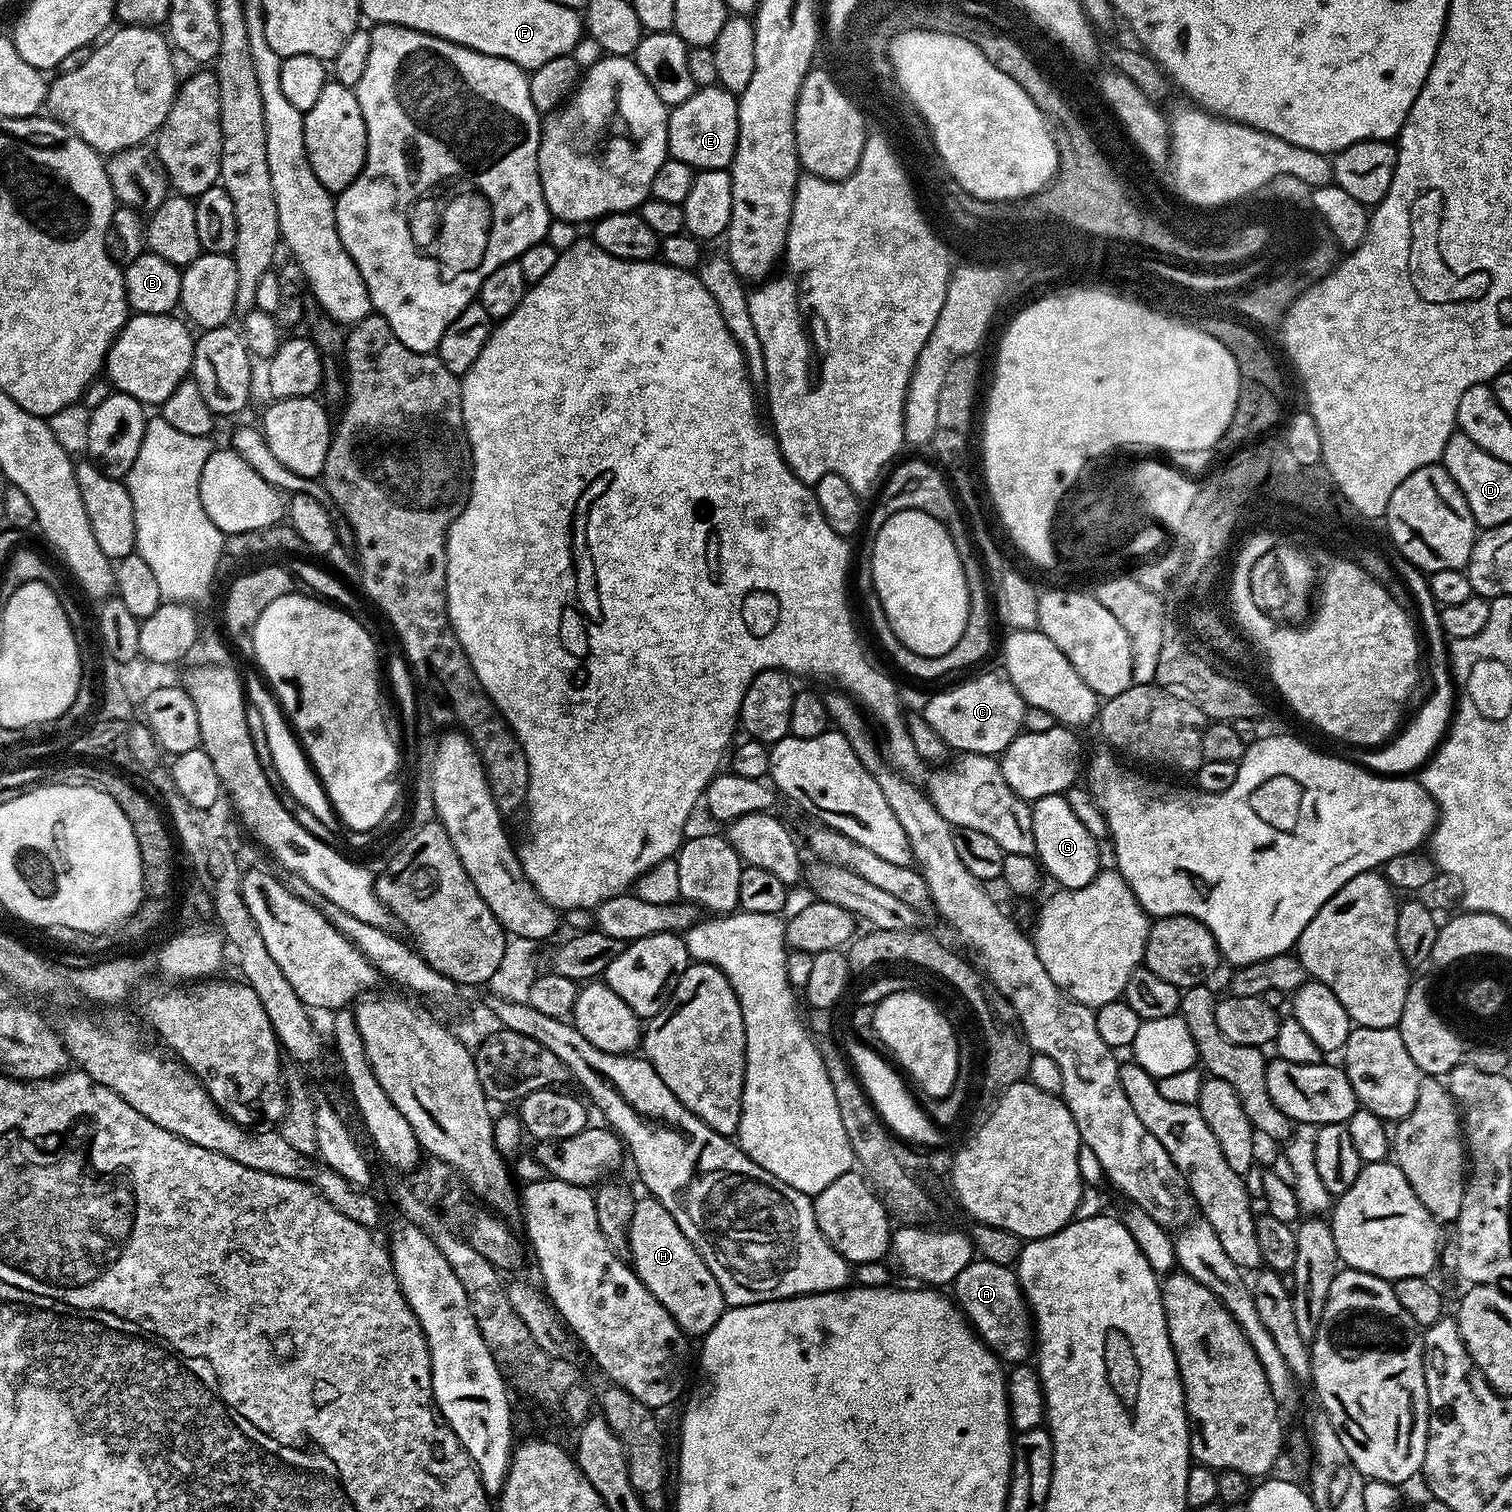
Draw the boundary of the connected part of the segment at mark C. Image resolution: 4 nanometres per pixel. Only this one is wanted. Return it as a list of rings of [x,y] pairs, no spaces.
[[[996,672],[976,676],[945,692],[936,692],[925,702],[922,714],[926,722],[938,730],[949,749],[960,754],[973,752],[999,757],[1008,749],[1015,736],[1020,735],[1024,728],[1025,702],[1016,687],[1008,681],[1008,677]]]

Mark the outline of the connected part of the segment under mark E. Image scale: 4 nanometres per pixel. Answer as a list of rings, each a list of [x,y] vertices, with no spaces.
[[[697,87],[686,102],[675,105],[668,114],[668,153],[674,160],[681,160],[691,168],[727,169],[736,153],[738,142],[737,97],[722,87]]]

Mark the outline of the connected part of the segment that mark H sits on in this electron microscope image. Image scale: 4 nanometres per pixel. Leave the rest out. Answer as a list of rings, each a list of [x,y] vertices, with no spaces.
[[[651,1198],[637,1199],[634,1214],[630,1221],[629,1246],[631,1263],[634,1265],[636,1276],[645,1284],[646,1289],[666,1308],[666,1313],[678,1324],[681,1330],[692,1338],[703,1338],[722,1318],[726,1301],[714,1274],[706,1266],[706,1262],[698,1254],[698,1250],[678,1230],[678,1222],[670,1218],[670,1210],[662,1206],[662,1202]]]

